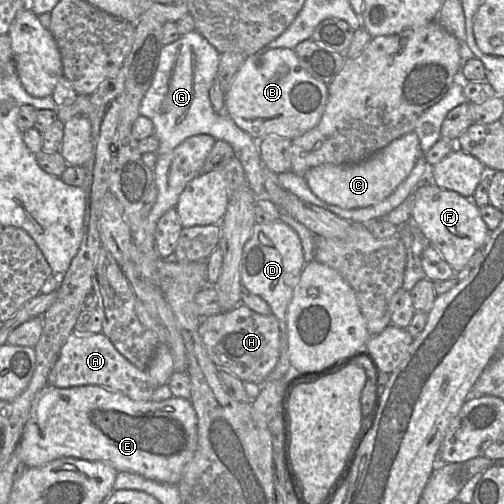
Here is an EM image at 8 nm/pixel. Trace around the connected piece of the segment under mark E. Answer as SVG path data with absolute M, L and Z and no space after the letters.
M96 385L70 388L43 387L35 396L18 449L27 467L40 467L55 459L73 457L102 462L117 472L131 472L165 484L178 485L184 466L191 460L198 442L197 415L189 399L171 397L156 402L136 401Z

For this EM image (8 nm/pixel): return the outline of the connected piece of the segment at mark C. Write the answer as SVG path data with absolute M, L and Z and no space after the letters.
M415 132L407 133L367 159L350 165L324 163L309 169L303 176L311 191L322 201L343 209L375 205L387 198L409 175L422 155Z

